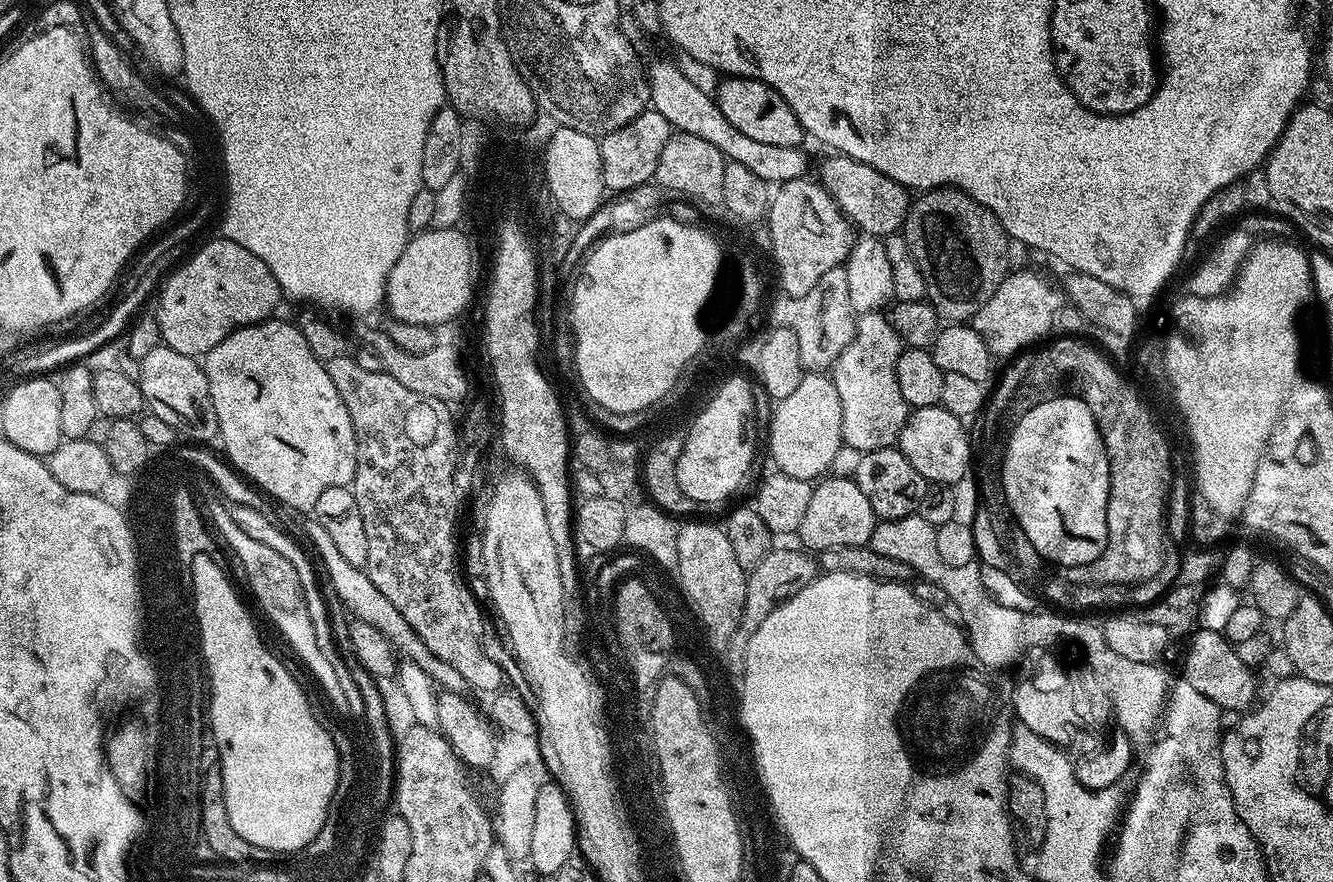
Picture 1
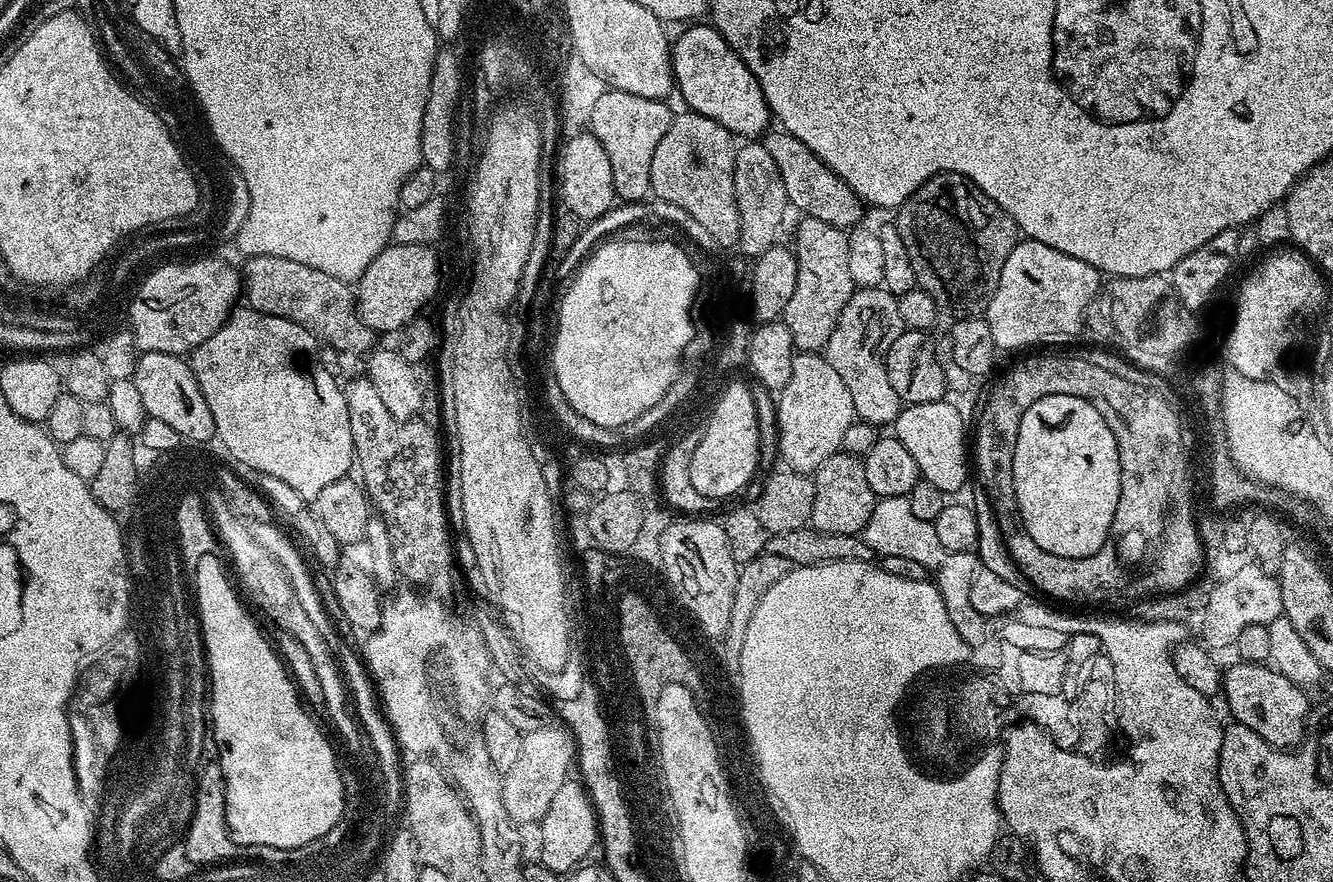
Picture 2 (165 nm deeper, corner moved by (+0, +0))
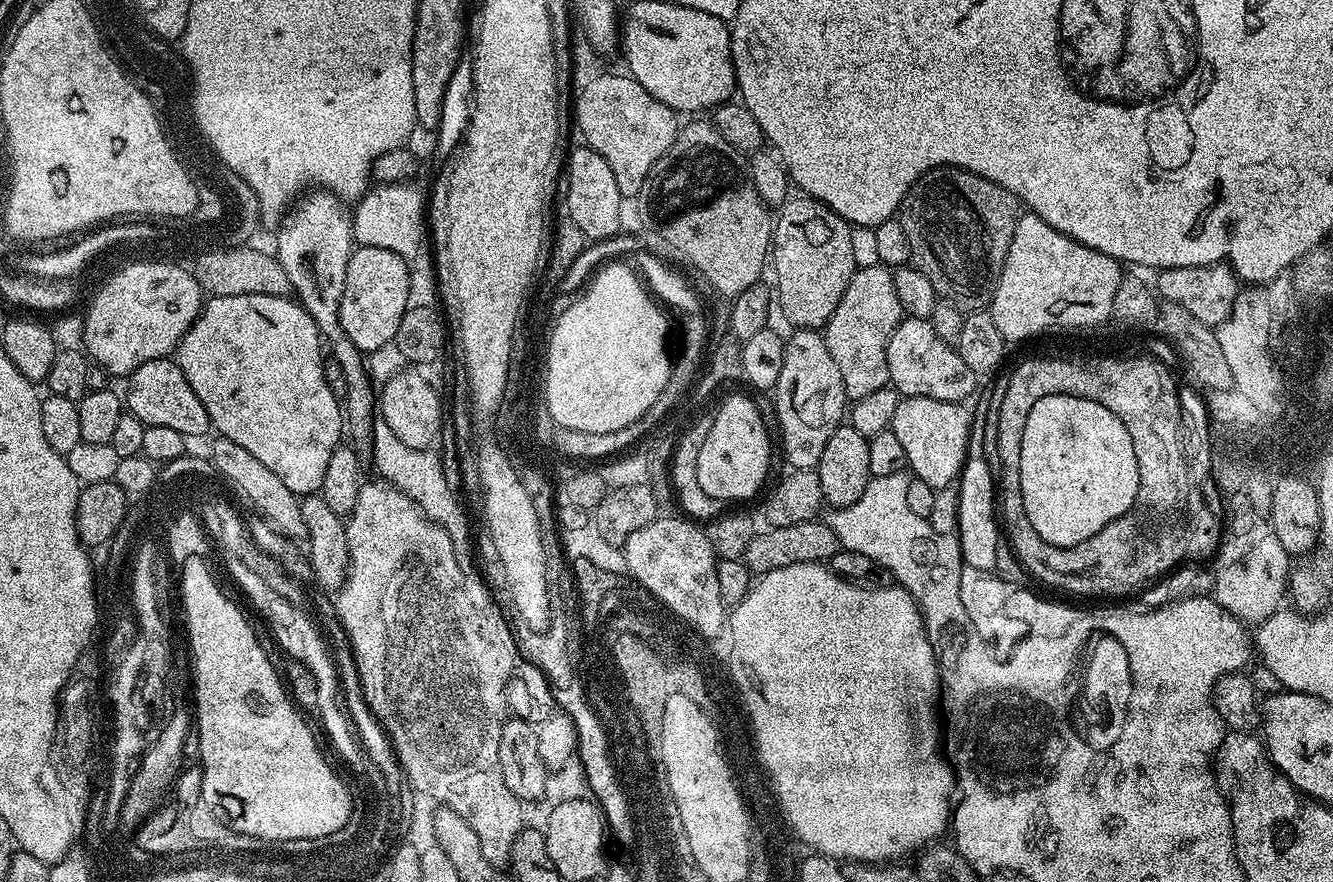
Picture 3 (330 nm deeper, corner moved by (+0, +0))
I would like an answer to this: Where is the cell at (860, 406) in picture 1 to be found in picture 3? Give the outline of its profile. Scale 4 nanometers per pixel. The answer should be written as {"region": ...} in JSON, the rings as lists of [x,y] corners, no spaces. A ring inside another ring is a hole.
{"region":[[[880,264],[857,268],[846,286],[846,294],[842,294],[842,302],[838,302],[822,332],[834,363],[842,373],[849,401],[866,398],[866,394],[874,394],[874,390],[889,387],[888,343],[903,316],[898,294],[894,294],[892,272]]]}

